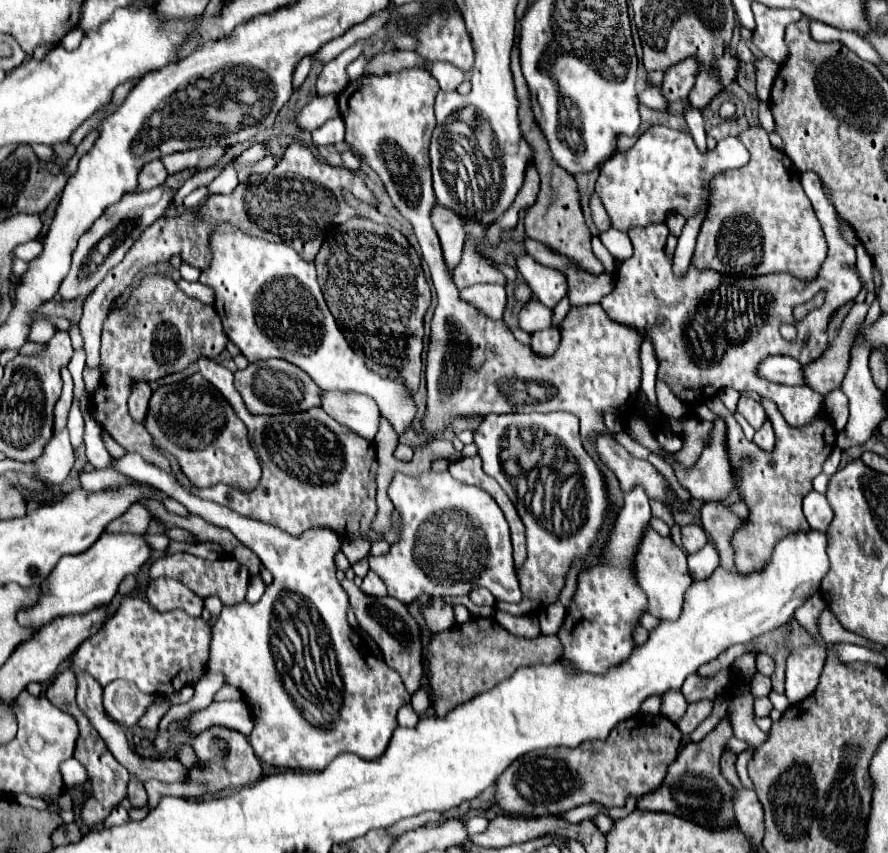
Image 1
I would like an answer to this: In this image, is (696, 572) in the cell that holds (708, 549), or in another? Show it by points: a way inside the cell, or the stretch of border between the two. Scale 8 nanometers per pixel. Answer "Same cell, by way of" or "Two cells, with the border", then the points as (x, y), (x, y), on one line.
Same cell, by way of (703, 561)

